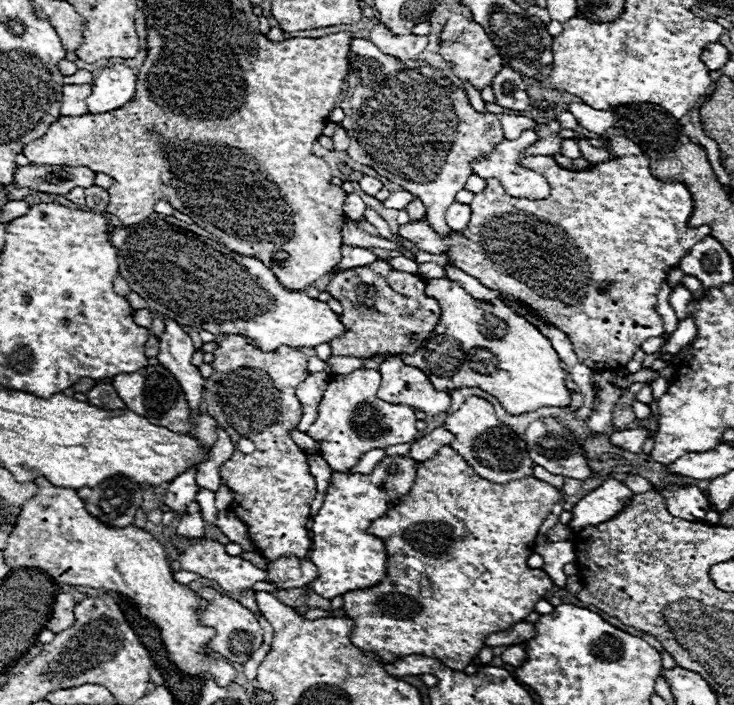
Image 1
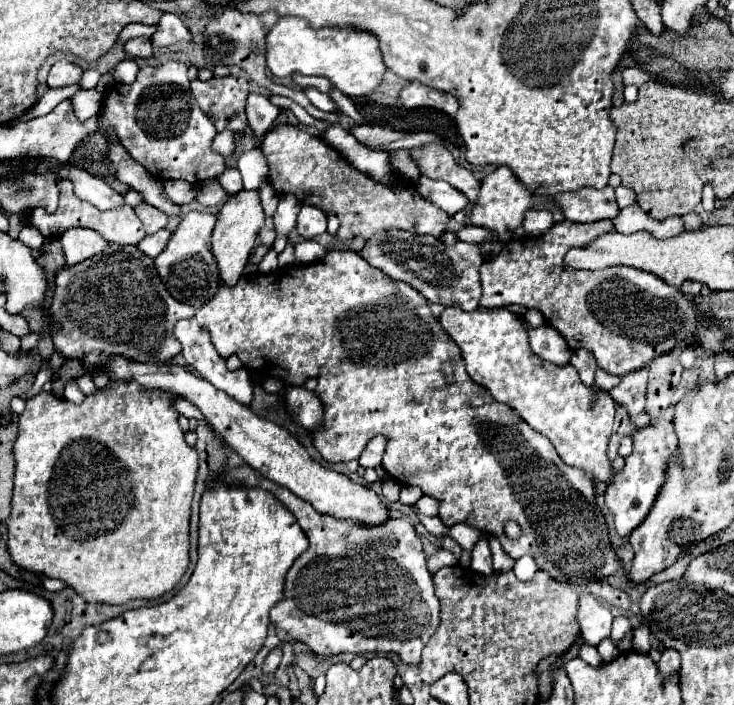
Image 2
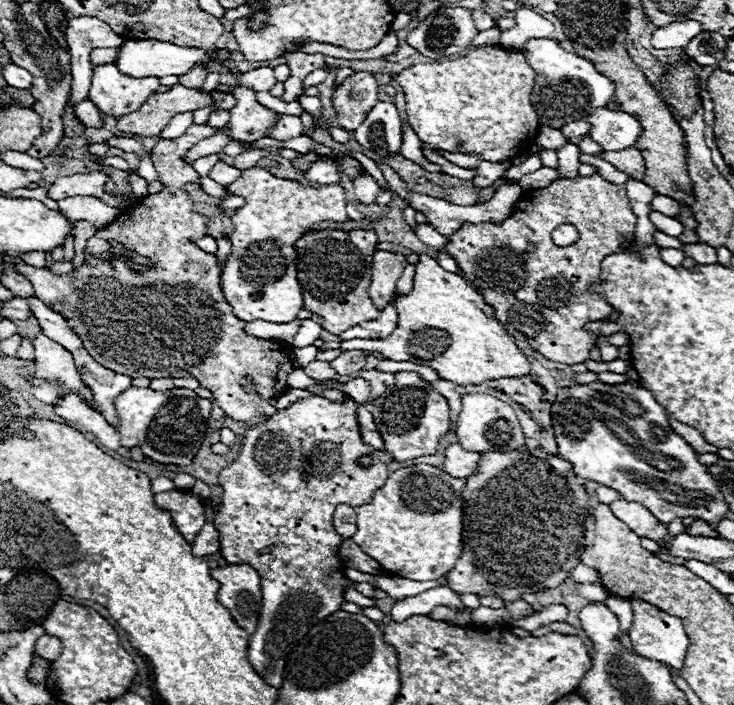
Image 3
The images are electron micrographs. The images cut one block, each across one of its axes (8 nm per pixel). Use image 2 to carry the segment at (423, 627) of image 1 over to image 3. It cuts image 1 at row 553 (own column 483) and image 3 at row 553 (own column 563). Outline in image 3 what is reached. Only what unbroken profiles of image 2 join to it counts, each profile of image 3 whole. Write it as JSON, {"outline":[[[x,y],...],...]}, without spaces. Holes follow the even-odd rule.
{"outline":[[[528,446],[510,452],[486,452],[480,456],[480,470],[476,470],[472,478],[466,478],[462,502],[464,548],[460,558],[456,560],[456,566],[448,574],[444,574],[446,586],[456,594],[496,594],[502,600],[520,600],[526,594],[548,590],[548,586],[556,588],[568,578],[570,570],[580,562],[580,554],[586,546],[582,526],[588,516],[588,496],[568,460],[544,454],[540,448]]]}

